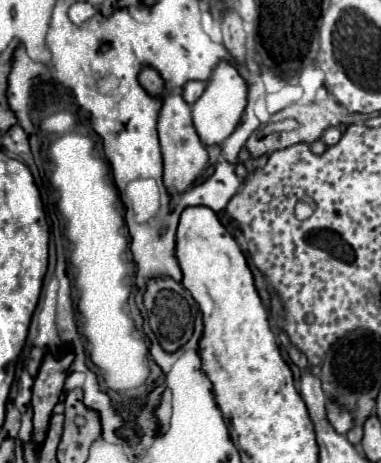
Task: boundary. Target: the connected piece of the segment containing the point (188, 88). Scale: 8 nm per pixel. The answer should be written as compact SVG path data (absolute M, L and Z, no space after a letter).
M192 80L192 82L188 82L186 86L184 86L184 90L182 90L182 96L184 96L184 100L192 106L198 98L200 98L200 94L206 90L206 84L204 82L198 82L198 80Z

